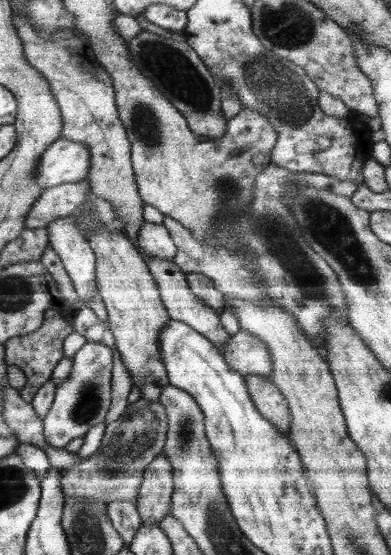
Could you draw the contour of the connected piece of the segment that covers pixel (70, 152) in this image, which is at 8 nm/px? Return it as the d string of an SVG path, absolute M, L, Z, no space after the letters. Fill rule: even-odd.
M63 136L54 141L38 166L37 183L45 190L68 182L86 179L91 170L91 149L84 142L74 142Z

